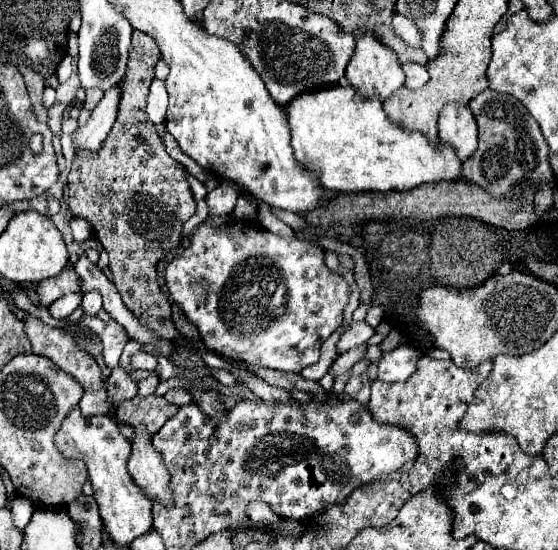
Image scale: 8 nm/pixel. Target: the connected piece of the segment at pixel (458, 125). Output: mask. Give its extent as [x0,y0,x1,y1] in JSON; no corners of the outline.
[438,102,478,162]

